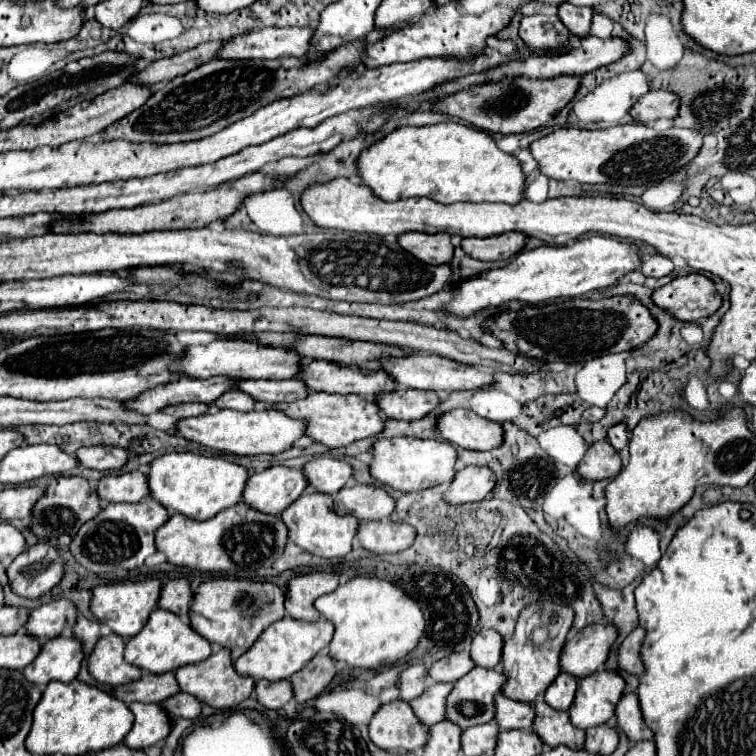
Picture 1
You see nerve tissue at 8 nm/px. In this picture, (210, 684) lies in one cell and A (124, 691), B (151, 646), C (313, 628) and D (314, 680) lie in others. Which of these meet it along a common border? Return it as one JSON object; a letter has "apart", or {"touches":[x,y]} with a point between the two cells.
{"A":{"touches":[177,680]},"B":{"touches":[195,662]},"C":{"touches":[242,674]},"D":"apart"}

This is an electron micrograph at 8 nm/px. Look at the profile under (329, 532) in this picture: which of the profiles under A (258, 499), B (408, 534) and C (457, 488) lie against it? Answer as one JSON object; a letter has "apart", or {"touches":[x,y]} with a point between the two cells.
{"A":{"touches":[294,500]},"B":{"touches":[358,528]},"C":"apart"}

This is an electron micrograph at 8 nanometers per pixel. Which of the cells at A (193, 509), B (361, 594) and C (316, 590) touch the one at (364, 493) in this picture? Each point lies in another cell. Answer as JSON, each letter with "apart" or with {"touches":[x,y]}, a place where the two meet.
{"A":"apart","B":"apart","C":"apart"}

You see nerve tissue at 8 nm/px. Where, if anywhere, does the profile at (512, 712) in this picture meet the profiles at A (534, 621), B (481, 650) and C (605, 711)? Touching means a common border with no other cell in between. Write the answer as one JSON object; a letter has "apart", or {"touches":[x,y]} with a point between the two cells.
{"A":{"touches":[515,699]},"B":"apart","C":"apart"}

